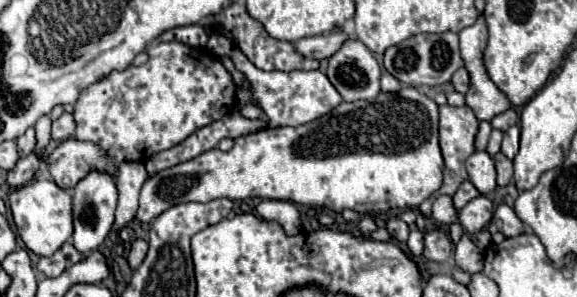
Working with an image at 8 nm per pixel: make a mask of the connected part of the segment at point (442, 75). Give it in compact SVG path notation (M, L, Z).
M443 32L443 34L417 34L413 38L403 40L397 46L391 46L385 50L383 58L385 70L395 76L401 84L407 86L439 86L451 80L451 74L463 66L463 60L459 56L459 38L455 32Z

